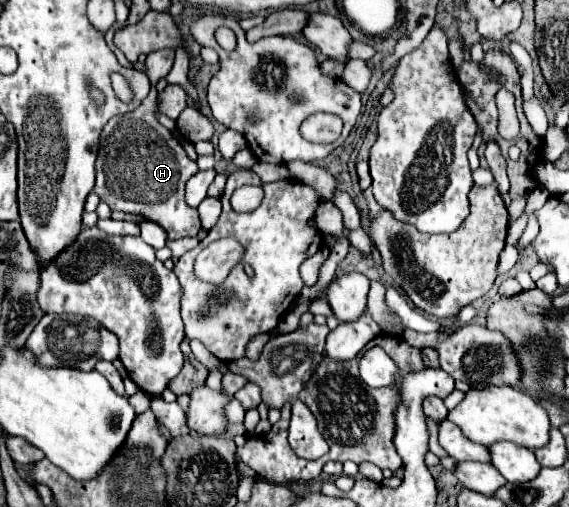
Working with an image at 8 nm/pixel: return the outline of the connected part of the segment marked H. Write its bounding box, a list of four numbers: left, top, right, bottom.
[93,50,201,238]

